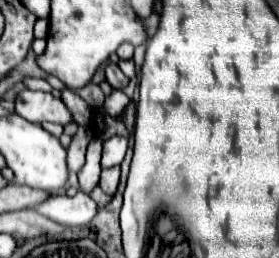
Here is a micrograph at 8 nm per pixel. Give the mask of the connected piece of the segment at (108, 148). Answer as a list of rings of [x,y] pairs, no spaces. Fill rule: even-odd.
[[[113,136],[107,138],[103,142],[103,158],[101,158],[101,166],[103,168],[111,168],[111,166],[119,166],[125,158],[125,152],[128,149],[128,140],[121,136]]]

